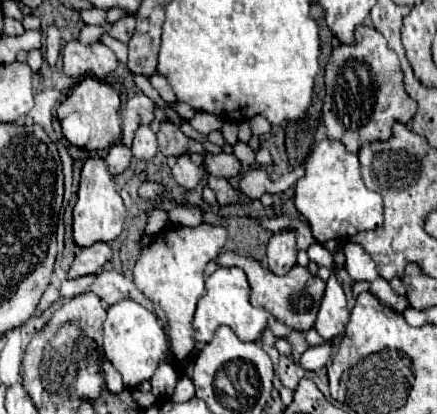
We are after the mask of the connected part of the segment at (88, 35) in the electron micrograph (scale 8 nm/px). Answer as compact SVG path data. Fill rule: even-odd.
M86 25L82 31L80 31L80 37L78 41L84 43L84 45L92 45L96 41L100 41L100 37L104 35L104 27L98 27L98 25Z

